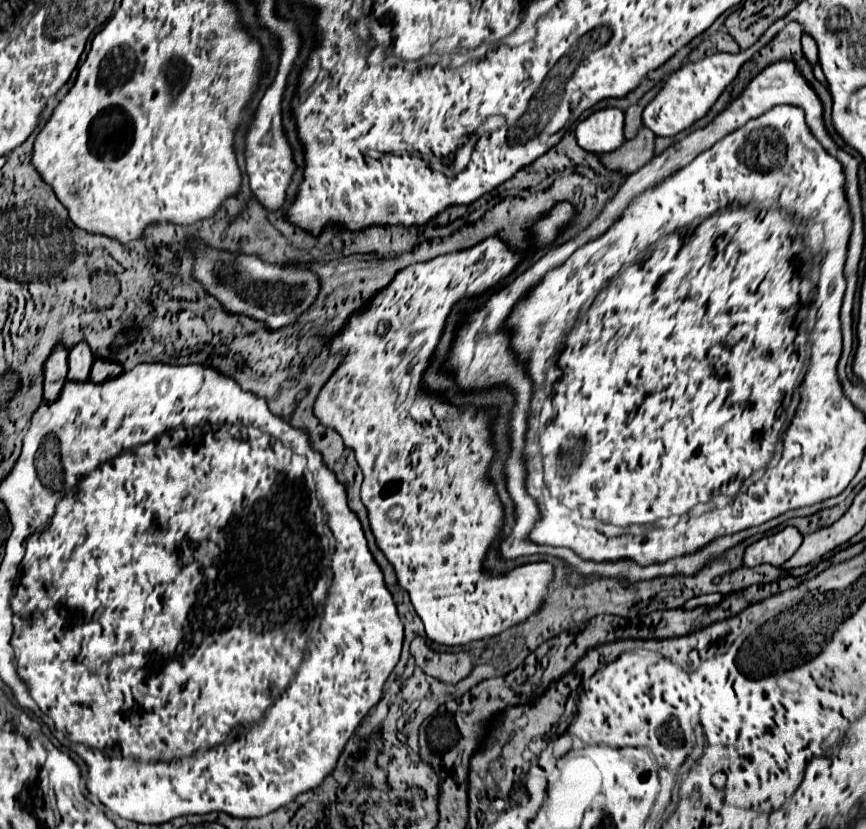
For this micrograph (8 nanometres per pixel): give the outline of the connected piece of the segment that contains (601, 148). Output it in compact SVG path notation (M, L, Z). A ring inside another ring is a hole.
M604 107L590 113L576 125L576 139L582 149L592 153L610 153L624 143L624 113L616 107Z

